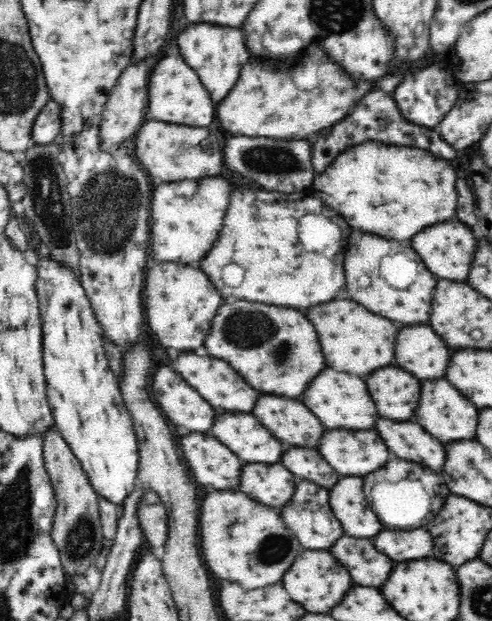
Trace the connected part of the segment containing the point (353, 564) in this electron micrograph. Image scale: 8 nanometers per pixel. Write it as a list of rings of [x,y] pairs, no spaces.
[[[349,538],[337,540],[337,544],[331,548],[335,558],[349,568],[353,580],[359,586],[371,586],[377,588],[391,576],[395,568],[395,560],[379,552],[375,546],[371,546],[371,540],[365,538]]]

